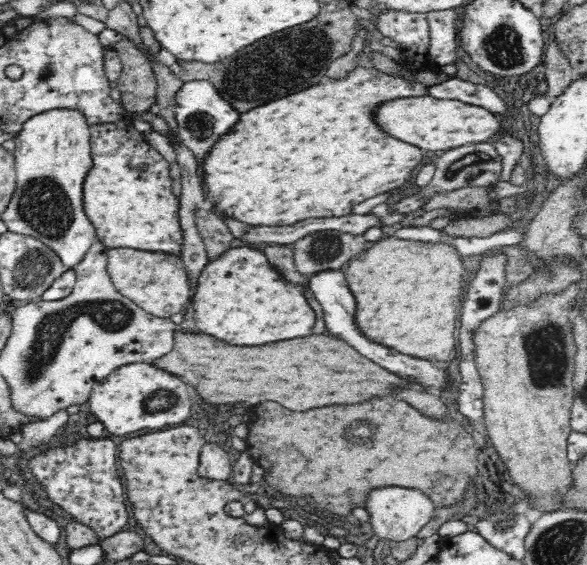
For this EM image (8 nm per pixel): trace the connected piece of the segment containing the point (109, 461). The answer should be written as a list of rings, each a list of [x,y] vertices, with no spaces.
[[[106,438],[81,439],[72,446],[57,447],[33,457],[29,464],[48,496],[76,521],[93,527],[101,539],[108,538],[129,522],[121,474],[117,474],[117,442]]]

